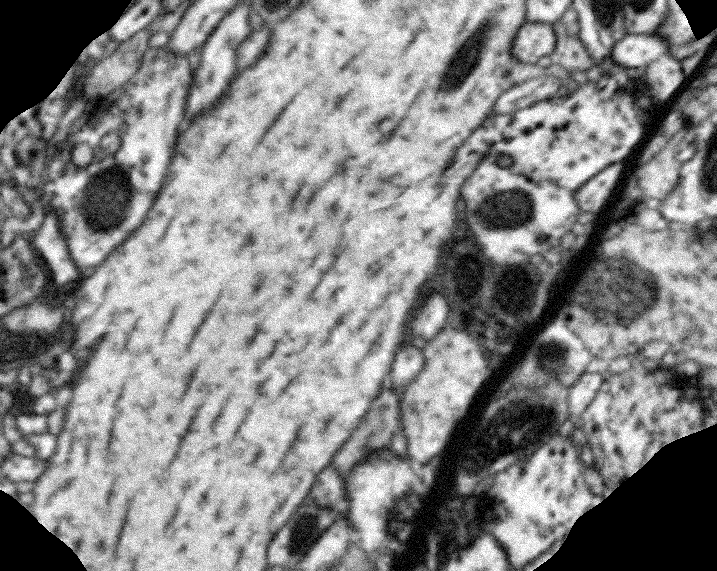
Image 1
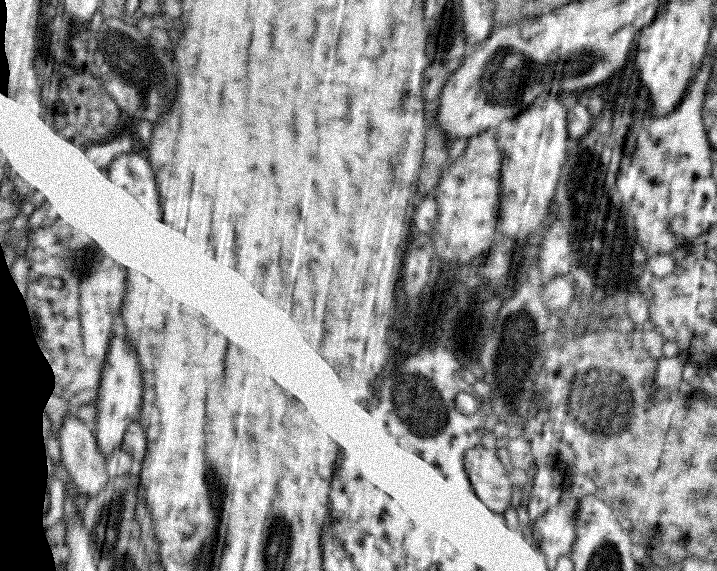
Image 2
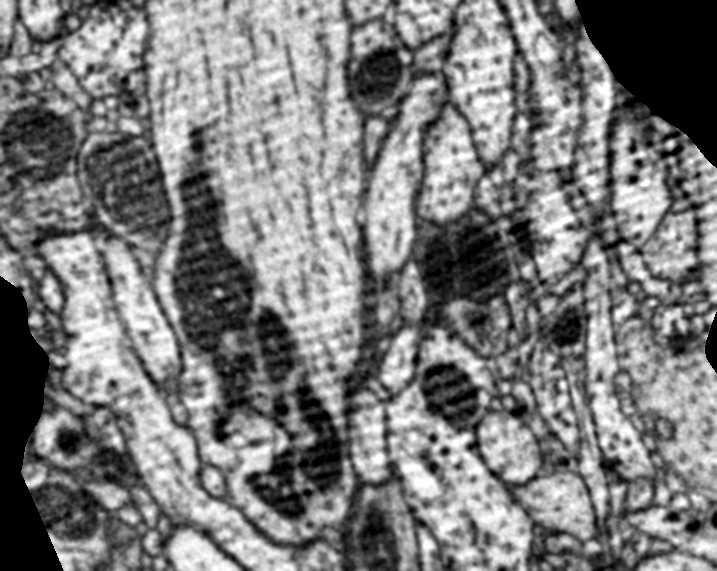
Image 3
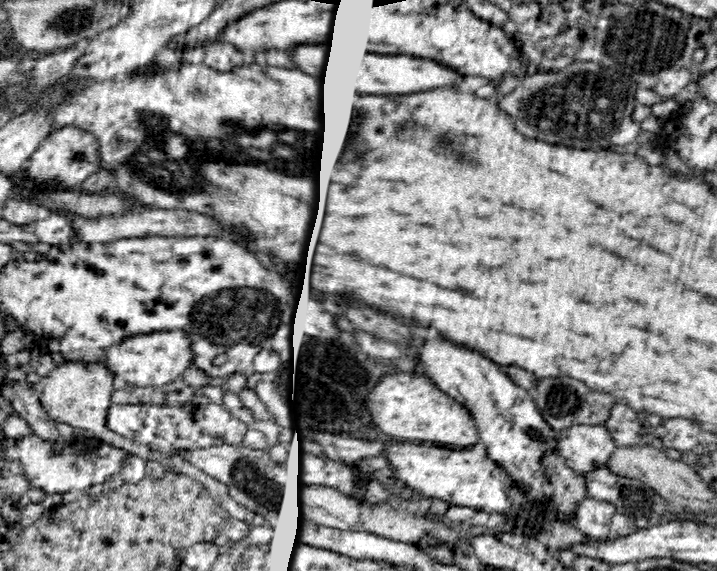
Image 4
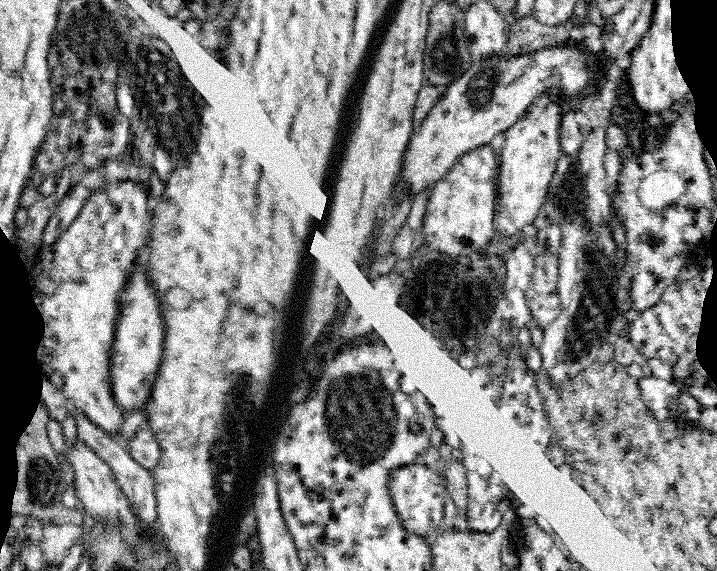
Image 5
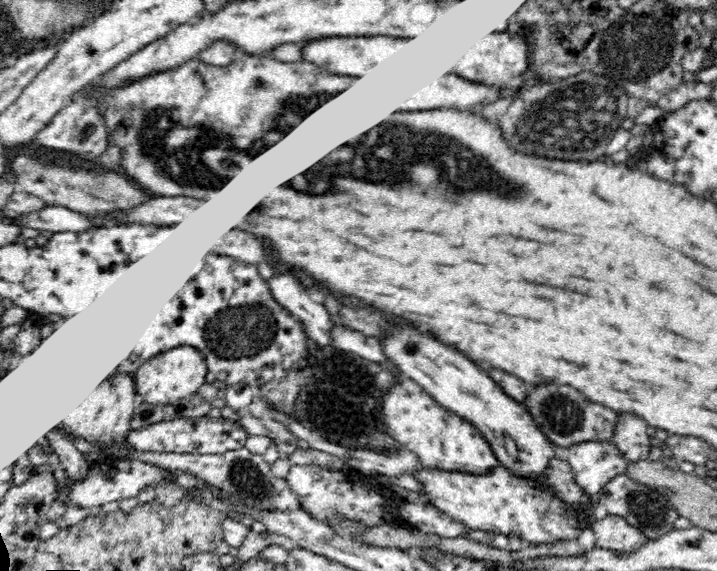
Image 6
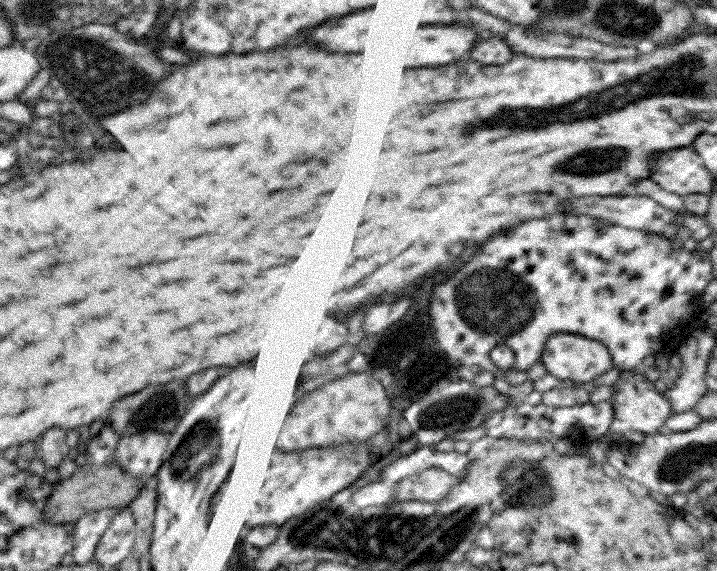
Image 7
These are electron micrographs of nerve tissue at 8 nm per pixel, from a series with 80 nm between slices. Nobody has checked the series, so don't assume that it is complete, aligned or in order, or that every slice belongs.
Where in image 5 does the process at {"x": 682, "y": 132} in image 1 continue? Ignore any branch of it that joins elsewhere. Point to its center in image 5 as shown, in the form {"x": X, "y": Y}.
{"x": 470, "y": 561}

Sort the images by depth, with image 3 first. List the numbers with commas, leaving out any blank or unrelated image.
3, 6, 4, 5, 7, 2, 1

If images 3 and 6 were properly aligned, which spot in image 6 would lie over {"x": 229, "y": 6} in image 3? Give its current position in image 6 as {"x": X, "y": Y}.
{"x": 682, "y": 304}

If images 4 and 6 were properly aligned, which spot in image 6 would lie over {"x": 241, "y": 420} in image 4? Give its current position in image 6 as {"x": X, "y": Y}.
{"x": 244, "y": 430}

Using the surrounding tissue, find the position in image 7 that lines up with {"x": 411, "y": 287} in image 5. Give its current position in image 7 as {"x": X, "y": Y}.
{"x": 389, "y": 334}

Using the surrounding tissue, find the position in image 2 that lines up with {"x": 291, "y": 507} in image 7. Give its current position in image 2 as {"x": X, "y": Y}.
{"x": 556, "y": 151}

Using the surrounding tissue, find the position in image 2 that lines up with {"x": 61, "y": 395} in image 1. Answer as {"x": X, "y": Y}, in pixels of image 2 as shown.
{"x": 168, "y": 4}

